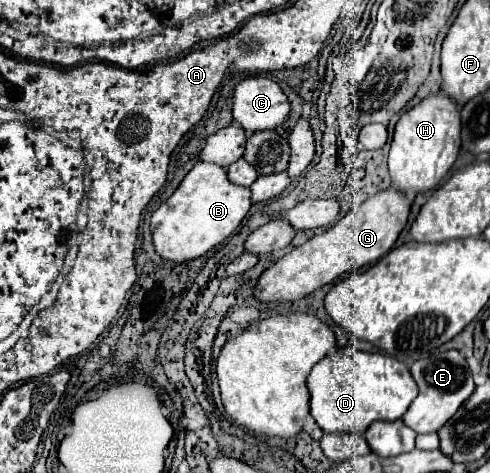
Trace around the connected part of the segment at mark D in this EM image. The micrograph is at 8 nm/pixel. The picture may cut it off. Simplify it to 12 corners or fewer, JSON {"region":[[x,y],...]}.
{"region":[[342,348],[308,376],[324,432],[398,420],[418,396],[388,354]]}

